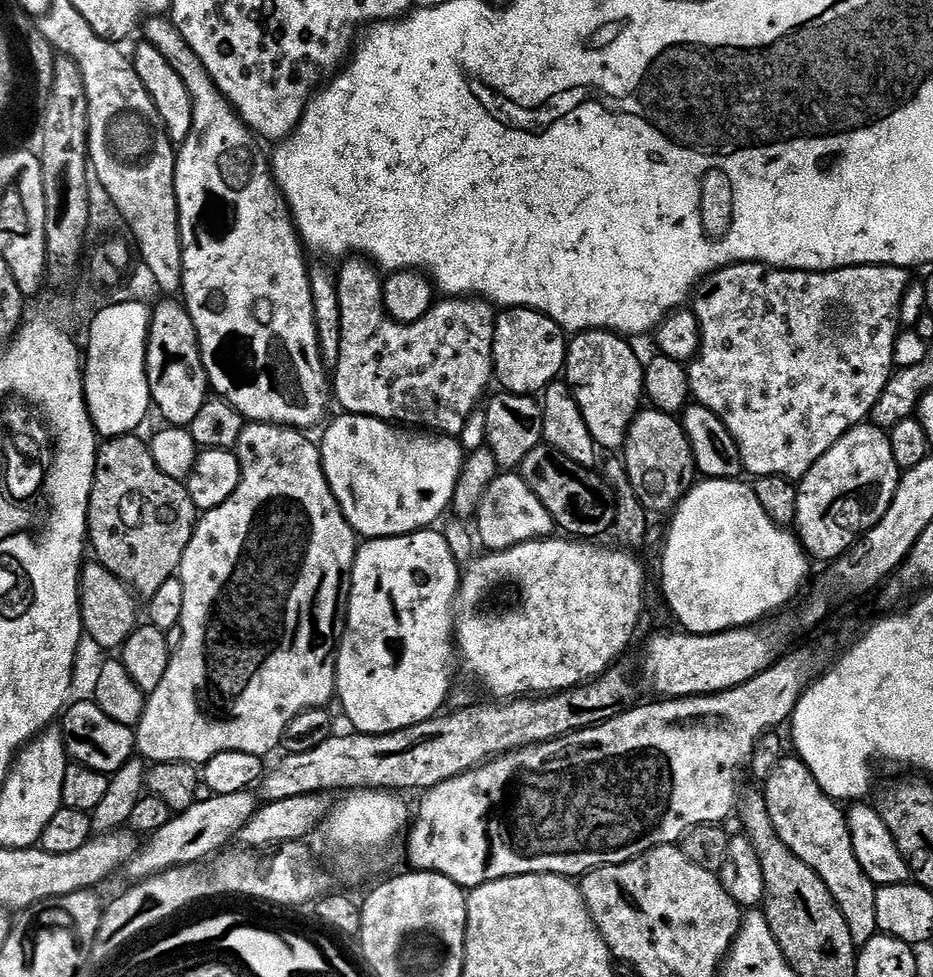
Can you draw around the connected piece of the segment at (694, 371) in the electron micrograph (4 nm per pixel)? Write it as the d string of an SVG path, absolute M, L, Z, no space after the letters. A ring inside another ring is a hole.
M731 262L717 267L715 271L708 276L710 278L705 282L704 288L698 289L699 287L697 287L695 289L695 292L697 291L696 301L691 301L690 307L692 311L695 312L696 321L700 327L700 344L686 368L688 387L691 395L695 397L699 403L706 405L706 407L726 426L726 430L730 430L730 434L734 438L734 442L740 451L740 462L745 473L753 472L753 477L756 478L761 476L786 476L789 478L799 478L808 471L810 466L814 466L814 462L818 462L818 458L822 458L822 454L826 454L826 450L830 450L830 446L834 446L834 442L838 442L838 438L842 438L846 435L855 424L863 424L873 415L875 406L877 402L880 401L880 395L884 392L884 387L888 384L889 379L894 372L892 350L893 343L898 335L898 288L896 292L896 276L898 276L897 269L878 264L863 264L857 268L832 268L828 272L809 272L802 268L775 268L757 262Z

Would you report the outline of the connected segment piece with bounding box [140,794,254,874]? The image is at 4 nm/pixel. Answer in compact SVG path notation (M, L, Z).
M241 794L212 795L208 801L196 802L185 812L173 815L166 826L159 828L149 839L152 841L148 849L140 856L141 873L155 874L177 866L191 866L206 859L211 852L217 853L223 849L228 836L233 837L252 816L254 804L244 799L248 798L242 798Z

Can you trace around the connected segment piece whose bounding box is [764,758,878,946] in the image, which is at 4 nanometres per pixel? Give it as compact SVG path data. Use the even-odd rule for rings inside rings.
M791 759L778 761L776 769L769 774L768 781L764 784L764 804L768 807L765 808L766 815L772 820L774 830L782 838L782 842L786 842L786 846L790 846L793 854L802 858L802 862L806 862L806 866L810 866L810 870L814 870L822 878L822 882L826 882L834 902L840 907L846 918L846 926L850 926L850 934L854 938L854 942L857 946L863 946L878 932L874 914L877 885L873 884L872 879L864 873L862 866L858 866L858 858L854 854L845 809L832 797L825 794L822 786L818 786L814 774L810 774L810 770L800 759Z

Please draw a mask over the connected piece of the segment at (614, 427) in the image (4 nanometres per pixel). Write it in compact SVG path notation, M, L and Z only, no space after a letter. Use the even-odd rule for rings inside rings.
M611 330L577 332L568 340L568 356L564 362L567 387L601 449L623 449L628 427L645 395L642 360L636 357L635 350L624 340L627 339L623 335Z

